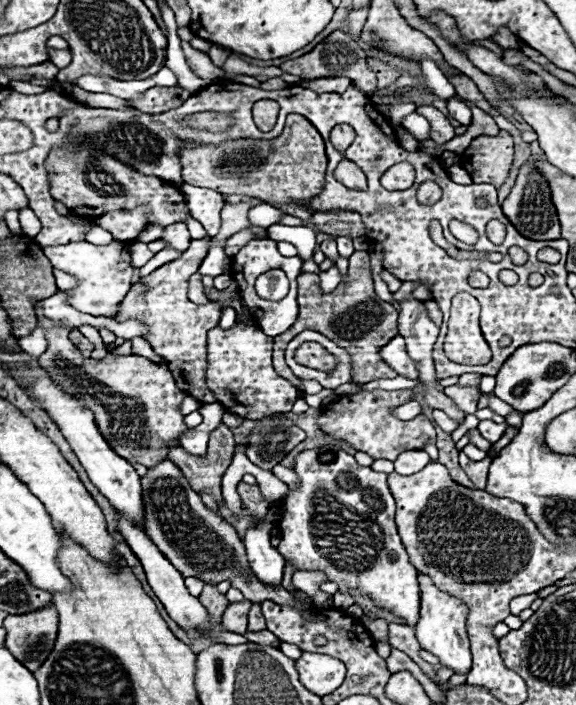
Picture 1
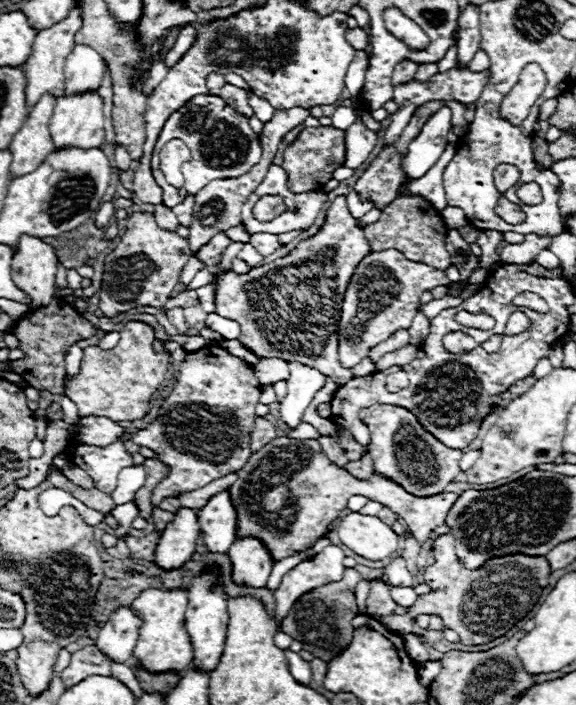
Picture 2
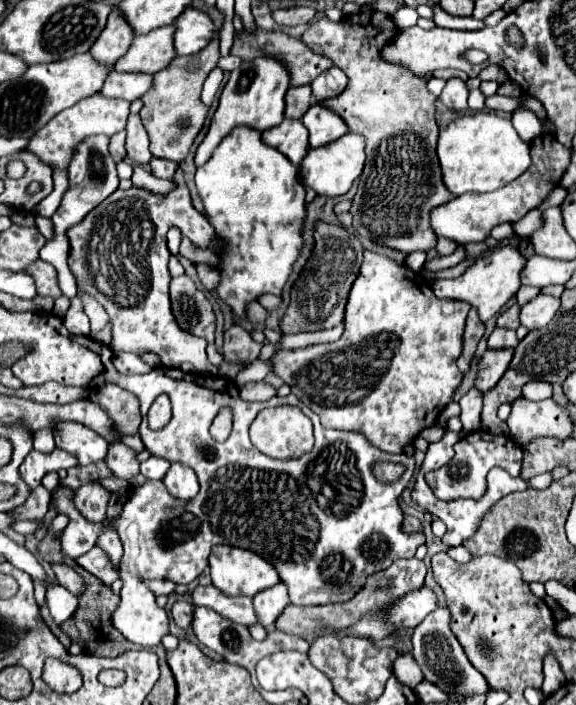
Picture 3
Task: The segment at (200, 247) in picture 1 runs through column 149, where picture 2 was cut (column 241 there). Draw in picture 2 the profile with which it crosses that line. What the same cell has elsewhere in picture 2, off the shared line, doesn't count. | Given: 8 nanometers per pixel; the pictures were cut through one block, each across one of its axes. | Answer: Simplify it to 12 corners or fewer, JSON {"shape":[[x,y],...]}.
{"shape":[[346,196],[288,256],[218,276],[216,314],[262,358],[338,360],[372,252]]}

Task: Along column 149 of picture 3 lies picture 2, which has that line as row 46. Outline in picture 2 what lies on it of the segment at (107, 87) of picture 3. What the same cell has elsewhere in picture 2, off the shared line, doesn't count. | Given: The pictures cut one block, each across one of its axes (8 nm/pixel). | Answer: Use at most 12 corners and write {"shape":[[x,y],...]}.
{"shape":[[76,44],[66,60],[66,94],[98,88],[102,56]]}

